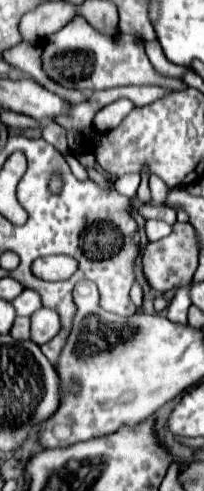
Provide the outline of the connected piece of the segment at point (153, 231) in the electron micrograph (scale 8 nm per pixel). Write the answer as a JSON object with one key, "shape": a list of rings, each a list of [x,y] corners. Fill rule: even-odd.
{"shape":[[[146,221],[146,235],[148,235],[148,241],[156,241],[156,239],[162,239],[166,235],[172,233],[172,225],[166,225],[162,221]]]}

